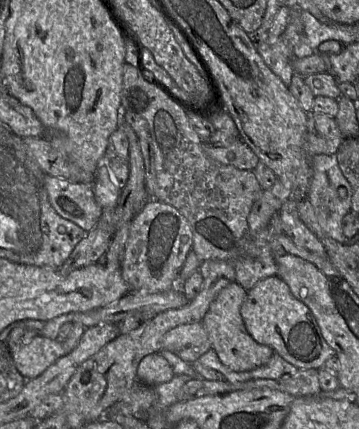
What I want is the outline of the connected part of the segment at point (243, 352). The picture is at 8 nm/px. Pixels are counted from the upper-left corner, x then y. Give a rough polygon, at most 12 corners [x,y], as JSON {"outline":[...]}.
{"outline":[[247,290],[219,292],[201,321],[211,349],[235,372],[258,368],[274,354],[245,328]]}

